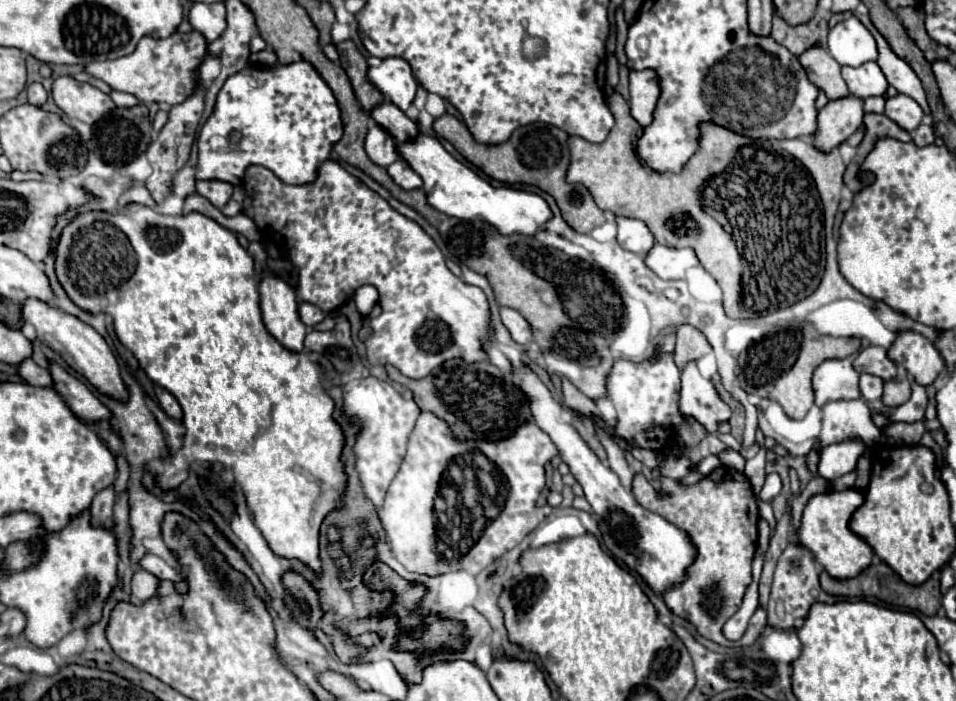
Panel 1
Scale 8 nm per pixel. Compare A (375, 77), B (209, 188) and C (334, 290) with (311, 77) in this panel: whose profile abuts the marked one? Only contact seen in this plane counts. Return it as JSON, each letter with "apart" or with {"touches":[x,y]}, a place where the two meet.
{"A":"apart","B":{"touches":[217,180]},"C":{"touches":[280,178]}}

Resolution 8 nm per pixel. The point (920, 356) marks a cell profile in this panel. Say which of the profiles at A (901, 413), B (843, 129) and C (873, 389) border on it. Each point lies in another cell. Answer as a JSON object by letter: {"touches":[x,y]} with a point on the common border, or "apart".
{"A":{"touches":[918,382]},"B":"apart","C":"apart"}

